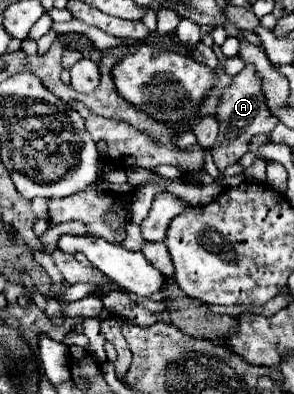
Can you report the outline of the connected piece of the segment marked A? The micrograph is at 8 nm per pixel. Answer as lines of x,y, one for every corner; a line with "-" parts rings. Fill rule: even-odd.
244,67
236,77
232,77
232,83
226,89
226,93
218,105
216,119
220,123
220,135
212,147
212,157
214,157
218,171
224,173
226,167
234,165
248,151
246,145
252,135
272,131
278,125
272,111
268,111
268,107
264,107
264,93
260,91
260,77
256,75
256,71
252,71
252,67

